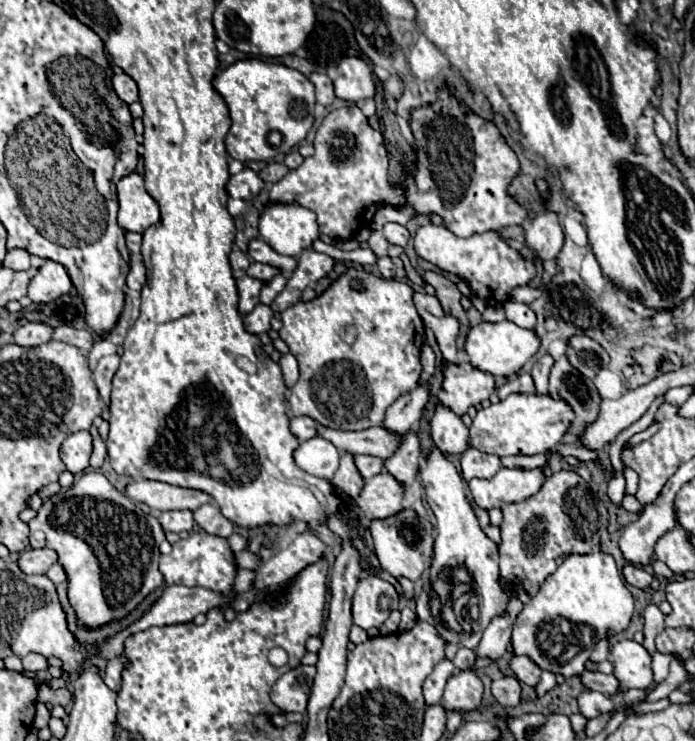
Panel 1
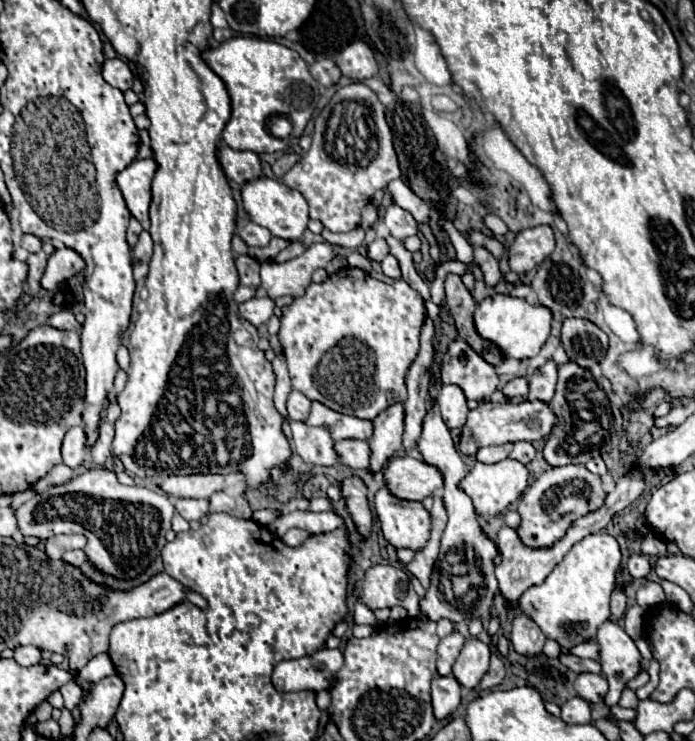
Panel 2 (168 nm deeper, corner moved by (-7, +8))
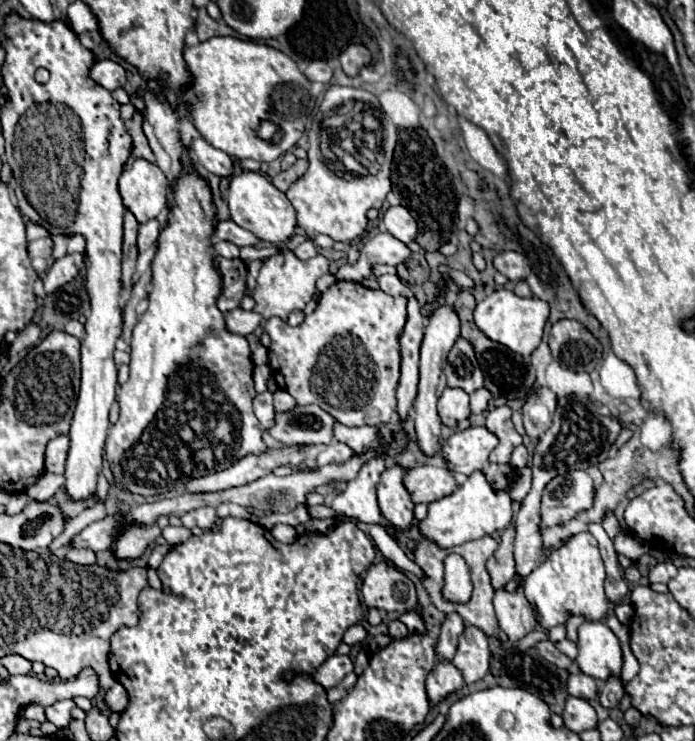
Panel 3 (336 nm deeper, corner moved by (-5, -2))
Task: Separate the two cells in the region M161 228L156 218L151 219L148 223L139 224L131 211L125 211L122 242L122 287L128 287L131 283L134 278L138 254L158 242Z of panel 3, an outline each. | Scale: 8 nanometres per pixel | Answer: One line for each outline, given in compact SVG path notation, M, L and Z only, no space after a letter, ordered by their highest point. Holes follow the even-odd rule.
M126 210L123 222L123 242L122 242L122 287L128 287L134 278L136 263L138 260L138 227L139 222L131 211Z
M151 219L148 223L139 224L138 227L138 252L146 251L150 245L158 242L159 232L161 232L159 221Z

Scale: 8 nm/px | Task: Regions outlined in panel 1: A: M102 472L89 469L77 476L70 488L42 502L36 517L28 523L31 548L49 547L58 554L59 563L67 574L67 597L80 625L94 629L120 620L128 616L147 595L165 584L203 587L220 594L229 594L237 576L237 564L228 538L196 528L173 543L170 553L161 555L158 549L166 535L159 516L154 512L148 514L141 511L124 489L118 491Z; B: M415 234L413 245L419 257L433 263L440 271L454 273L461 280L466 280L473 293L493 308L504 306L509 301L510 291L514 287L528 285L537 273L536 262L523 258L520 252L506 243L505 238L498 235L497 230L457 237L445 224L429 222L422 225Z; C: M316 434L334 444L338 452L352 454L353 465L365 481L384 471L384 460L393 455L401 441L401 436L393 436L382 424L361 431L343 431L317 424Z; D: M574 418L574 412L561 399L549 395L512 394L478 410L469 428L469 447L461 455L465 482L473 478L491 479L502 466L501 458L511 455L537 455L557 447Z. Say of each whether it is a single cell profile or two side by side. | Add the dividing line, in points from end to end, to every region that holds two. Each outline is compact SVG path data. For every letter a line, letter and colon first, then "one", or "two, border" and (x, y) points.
A: two, border (161, 555), (158, 558), (158, 569), (165, 583)
B: one
C: two, border (353, 455), (356, 453), (371, 454), (378, 456), (383, 461)
D: two, border (471, 446), (482, 452), (495, 454), (500, 458)

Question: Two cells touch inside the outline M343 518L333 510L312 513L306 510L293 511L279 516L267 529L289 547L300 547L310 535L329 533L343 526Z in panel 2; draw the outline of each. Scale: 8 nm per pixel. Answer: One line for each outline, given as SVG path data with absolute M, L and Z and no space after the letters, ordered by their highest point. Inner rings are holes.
M295 510L288 515L279 516L278 519L267 526L267 529L277 535L278 538L281 538L288 529L292 528L305 529L311 535L318 535L338 529L339 526L343 526L343 522L343 518L333 510L319 513Z
M292 528L288 529L287 532L281 536L280 540L289 547L300 547L303 545L304 541L307 541L310 535L311 534L309 534L309 531L305 529Z

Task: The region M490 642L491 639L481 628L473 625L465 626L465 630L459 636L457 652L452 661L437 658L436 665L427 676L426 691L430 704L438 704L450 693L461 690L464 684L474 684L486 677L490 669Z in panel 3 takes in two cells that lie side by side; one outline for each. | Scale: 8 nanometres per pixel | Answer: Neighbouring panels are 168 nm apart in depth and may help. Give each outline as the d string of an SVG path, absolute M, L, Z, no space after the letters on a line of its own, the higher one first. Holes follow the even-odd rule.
M465 626L459 636L457 652L452 659L454 667L461 670L465 684L480 681L490 669L491 639L479 627Z
M437 658L426 679L426 691L430 704L438 704L450 693L461 690L465 684L461 670L453 666L452 661Z

